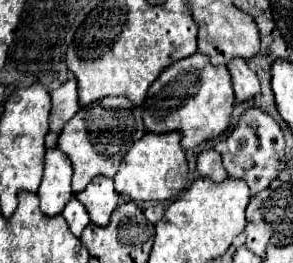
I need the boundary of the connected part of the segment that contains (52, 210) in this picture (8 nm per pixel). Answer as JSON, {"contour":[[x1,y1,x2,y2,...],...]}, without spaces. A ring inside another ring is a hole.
{"contour":[[47,150,45,154,45,174,39,186,39,202,41,212,45,216,57,216,63,212,65,204,71,200,71,162,69,158,59,150]]}

